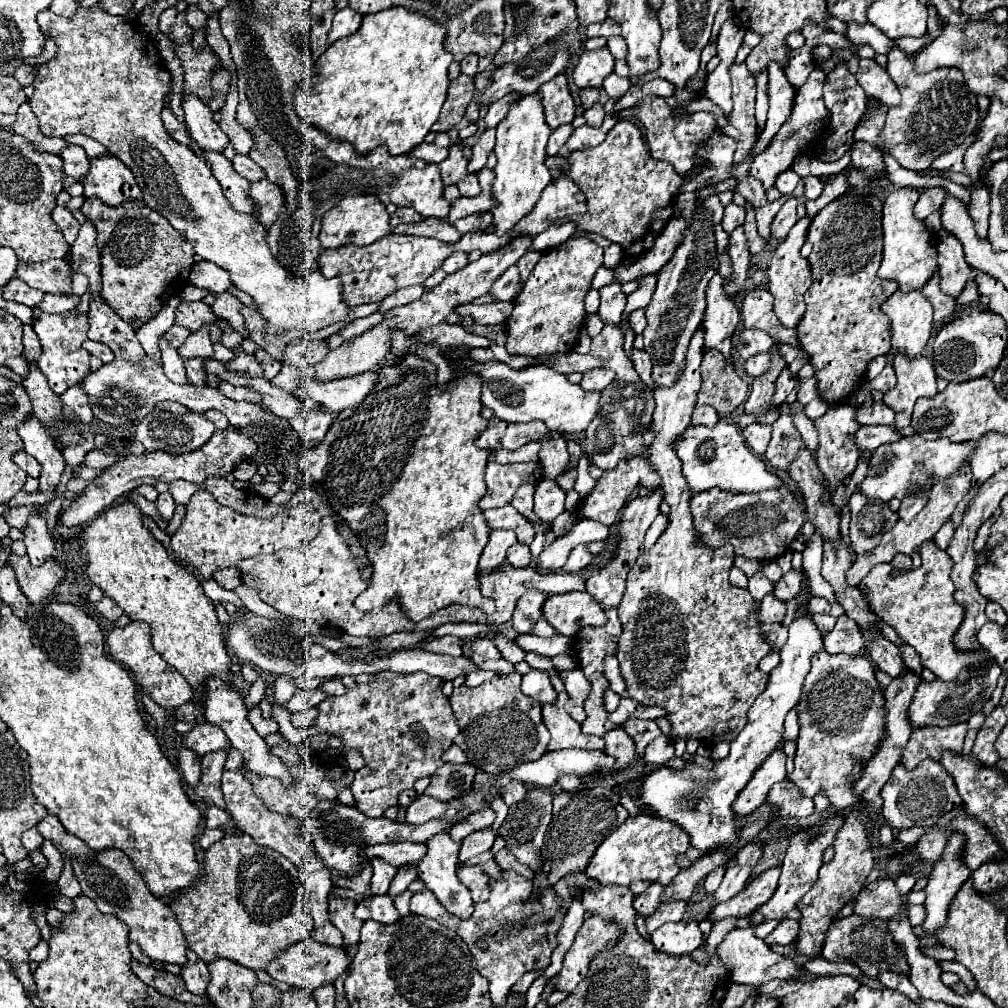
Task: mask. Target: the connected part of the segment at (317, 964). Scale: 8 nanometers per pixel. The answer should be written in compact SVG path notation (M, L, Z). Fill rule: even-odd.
M311 935L299 943L293 943L291 947L287 947L285 951L281 951L269 965L267 965L267 973L277 979L283 981L287 985L293 987L307 987L307 989L317 989L325 983L333 983L349 965L349 957L347 951L341 947L333 947L327 943L319 943L315 941Z

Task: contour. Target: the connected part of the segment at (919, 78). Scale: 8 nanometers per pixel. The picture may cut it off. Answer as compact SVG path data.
M891 49L887 59L887 73L901 91L901 105L891 107L887 113L887 123L881 133L883 147L889 149L901 167L927 169L941 153L961 145L965 137L977 131L977 97L971 93L957 67L939 67L919 75L913 69L913 55L901 49Z

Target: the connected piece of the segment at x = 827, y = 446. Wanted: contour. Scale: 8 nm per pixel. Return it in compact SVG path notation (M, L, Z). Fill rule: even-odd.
M831 405L829 411L825 413L825 417L819 417L815 421L815 429L819 431L819 449L817 449L817 465L821 469L821 473L825 475L825 481L829 485L831 495L835 495L837 485L851 477L855 467L857 467L857 459L859 459L859 449L853 441L855 431L859 429L859 423L855 421L855 409L853 405Z

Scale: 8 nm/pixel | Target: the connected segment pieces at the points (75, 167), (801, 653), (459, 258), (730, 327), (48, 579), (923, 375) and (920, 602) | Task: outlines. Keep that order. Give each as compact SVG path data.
M67 145L61 151L61 159L65 163L65 173L77 181L81 181L81 177L87 173L87 165L89 165L89 157L85 155L83 147L79 145Z
M805 615L797 617L789 625L789 639L779 649L781 665L771 671L767 689L755 701L747 713L747 725L731 743L731 751L725 759L713 759L707 765L691 763L685 769L655 769L651 771L641 789L639 803L649 807L657 817L677 823L691 839L691 845L699 851L711 851L727 843L729 847L737 841L737 825L731 811L731 803L739 791L751 781L759 765L779 747L783 741L785 715L799 703L803 681L811 669L811 657L823 649L823 635L815 623Z
M459 251L459 253L453 253L453 255L443 263L443 271L445 271L445 273L455 273L455 271L463 269L467 263L469 263L469 261L467 261L467 253Z
M713 275L707 287L707 313L703 319L705 327L705 349L721 351L727 363L731 363L731 337L739 323L737 305L723 293L723 277Z
M11 555L7 565L15 569L21 591L31 603L43 603L59 583L65 579L65 571L55 559L47 559L41 567L33 567L25 557Z
M903 353L893 357L893 369L897 375L897 385L885 393L883 403L895 411L895 427L901 429L911 425L913 405L919 397L935 397L937 375L931 359L911 359Z
M927 541L921 545L919 569L909 569L891 577L891 573L885 573L885 563L879 563L859 585L859 589L869 599L873 613L891 625L897 635L921 655L923 667L931 669L943 681L953 681L963 667L971 665L971 661L989 657L987 651L957 653L953 645L953 633L963 621L963 607L953 599L955 587L949 577L951 567L951 557L933 541Z

